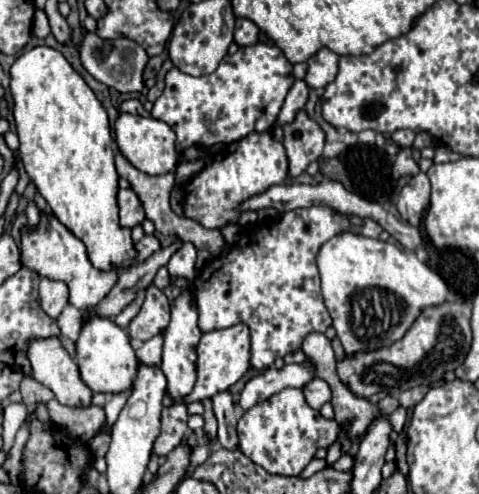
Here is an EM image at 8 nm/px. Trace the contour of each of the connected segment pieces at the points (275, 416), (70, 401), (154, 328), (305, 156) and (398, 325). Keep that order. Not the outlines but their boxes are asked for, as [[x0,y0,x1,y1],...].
[[238,388,340,476],[28,336,92,406],[130,286,170,342],[282,110,326,178],[318,232,448,356]]

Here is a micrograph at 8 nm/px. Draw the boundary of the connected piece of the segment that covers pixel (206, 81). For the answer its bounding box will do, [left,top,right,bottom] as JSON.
[152,44,294,152]

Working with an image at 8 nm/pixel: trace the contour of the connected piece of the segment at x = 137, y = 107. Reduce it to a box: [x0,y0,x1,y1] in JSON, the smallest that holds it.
[120,100,150,116]

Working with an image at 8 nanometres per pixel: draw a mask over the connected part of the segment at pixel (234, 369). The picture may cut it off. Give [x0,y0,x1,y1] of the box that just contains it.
[164,324,250,406]

